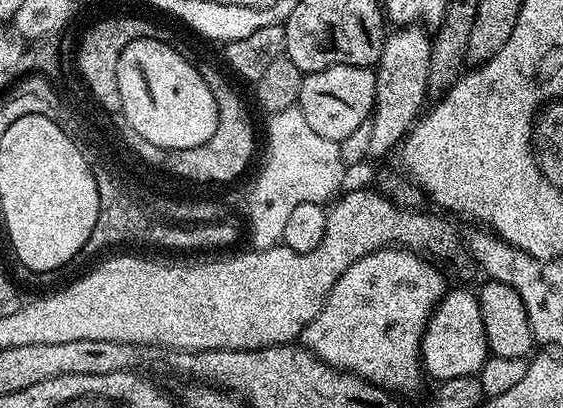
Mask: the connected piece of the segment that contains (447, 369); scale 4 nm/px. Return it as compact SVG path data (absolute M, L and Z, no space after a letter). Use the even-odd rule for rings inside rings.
M456 288L445 291L444 297L437 302L432 309L432 317L423 336L420 337L420 362L425 373L433 376L433 381L439 382L450 378L462 378L463 376L475 376L480 368L490 357L488 343L486 342L486 330L482 326L482 310L475 291L467 292L464 288Z

